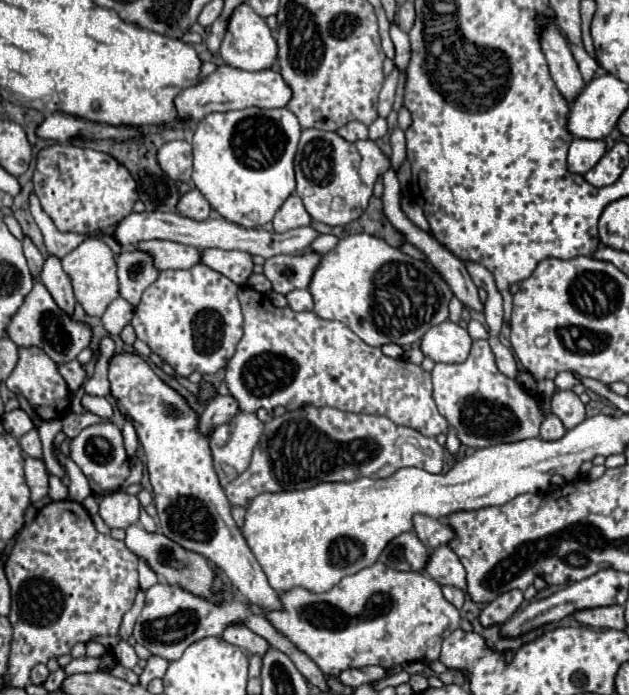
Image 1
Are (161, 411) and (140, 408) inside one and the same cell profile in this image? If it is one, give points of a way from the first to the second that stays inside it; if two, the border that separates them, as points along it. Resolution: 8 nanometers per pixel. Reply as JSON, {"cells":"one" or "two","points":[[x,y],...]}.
{"cells":"one","points":[[146,415]]}

